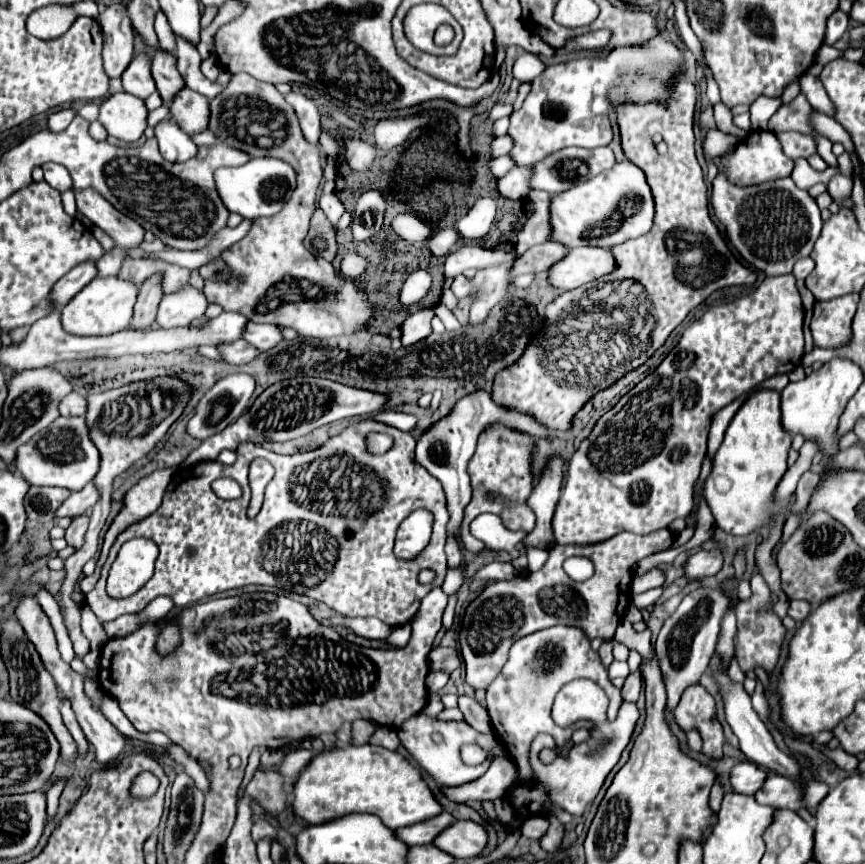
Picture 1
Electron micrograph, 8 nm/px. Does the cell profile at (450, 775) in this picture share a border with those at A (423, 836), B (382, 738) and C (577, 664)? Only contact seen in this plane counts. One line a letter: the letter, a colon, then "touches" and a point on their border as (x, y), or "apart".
A: apart
B: touches (398, 737)
C: touches (496, 739)

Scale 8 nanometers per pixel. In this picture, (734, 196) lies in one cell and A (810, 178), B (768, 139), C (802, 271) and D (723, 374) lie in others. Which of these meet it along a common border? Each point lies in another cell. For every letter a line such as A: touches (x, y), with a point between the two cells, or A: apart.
A: touches (796, 184)
B: touches (750, 185)
C: touches (796, 262)
D: touches (779, 274)

